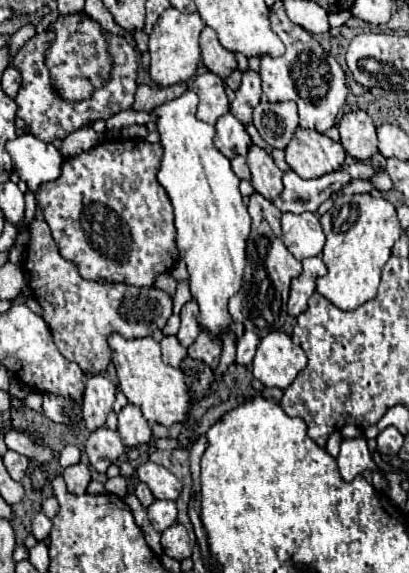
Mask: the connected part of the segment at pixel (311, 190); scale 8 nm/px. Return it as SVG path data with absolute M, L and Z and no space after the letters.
M354 162L346 170L330 172L320 178L312 178L312 180L304 180L296 172L288 170L282 178L284 192L274 200L274 204L282 212L292 212L292 214L316 212L318 206L322 202L326 202L332 192L340 192L340 188L350 178L368 180L374 172L378 172L378 170L368 162Z

